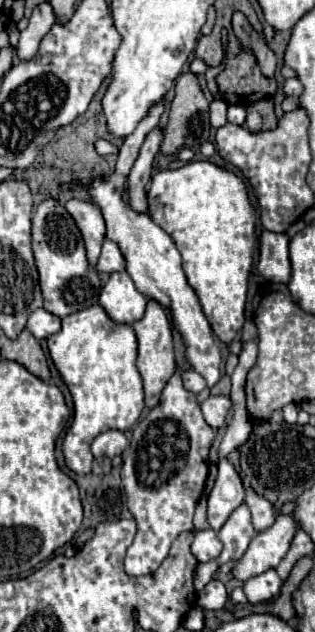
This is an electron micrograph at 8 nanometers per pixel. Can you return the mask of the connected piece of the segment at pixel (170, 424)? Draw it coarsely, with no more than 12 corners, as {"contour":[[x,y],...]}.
{"contour":[[180,369],[122,455],[150,575],[192,517],[214,439]]}

